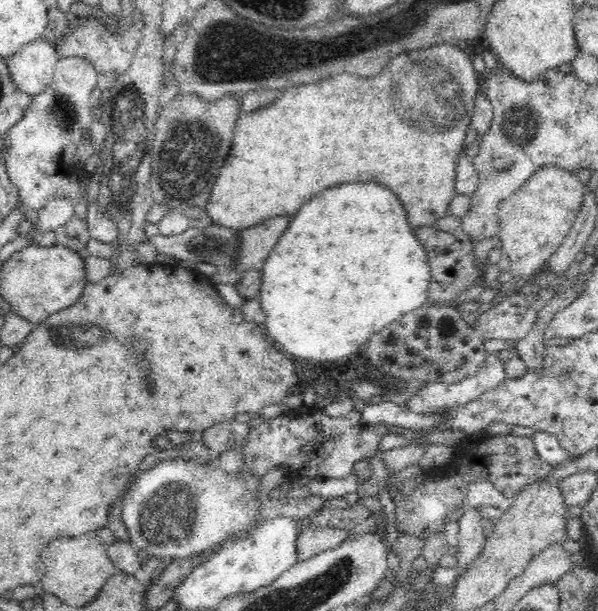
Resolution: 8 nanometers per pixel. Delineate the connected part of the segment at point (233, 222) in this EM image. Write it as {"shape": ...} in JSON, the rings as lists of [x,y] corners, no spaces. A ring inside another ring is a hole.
{"shape":[[[453,42],[403,52],[393,58],[377,76],[357,77],[345,72],[319,83],[297,85],[297,88],[289,86],[270,105],[261,107],[261,110],[243,114],[237,120],[231,152],[229,152],[223,168],[221,168],[219,178],[217,178],[217,182],[213,186],[213,192],[211,192],[209,200],[205,204],[205,214],[212,223],[219,226],[237,230],[246,229],[262,223],[267,218],[271,218],[271,216],[295,214],[301,208],[301,204],[305,204],[313,194],[317,194],[317,192],[321,192],[325,188],[339,186],[339,184],[349,184],[349,182],[379,182],[379,184],[391,188],[391,192],[395,192],[397,198],[401,198],[401,204],[403,204],[405,212],[407,212],[407,222],[413,229],[432,225],[442,216],[449,214],[449,203],[457,194],[457,191],[455,191],[455,182],[457,180],[456,160],[458,159],[459,151],[463,151],[466,130],[471,124],[471,118],[473,118],[473,110],[475,110],[474,98],[481,89],[484,89],[484,85],[479,82],[479,76],[475,74],[472,56],[460,50],[457,45],[453,45]]]}

